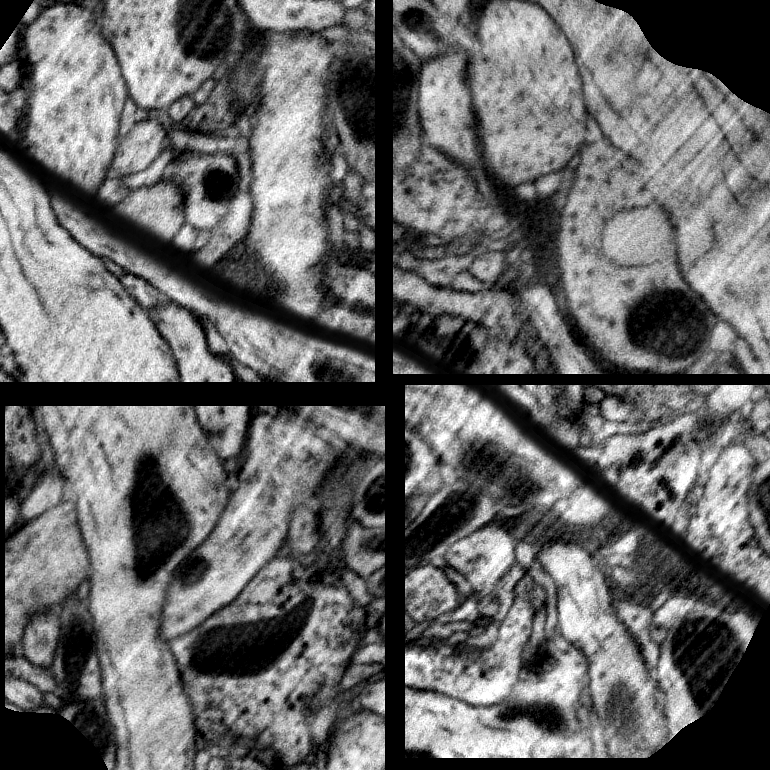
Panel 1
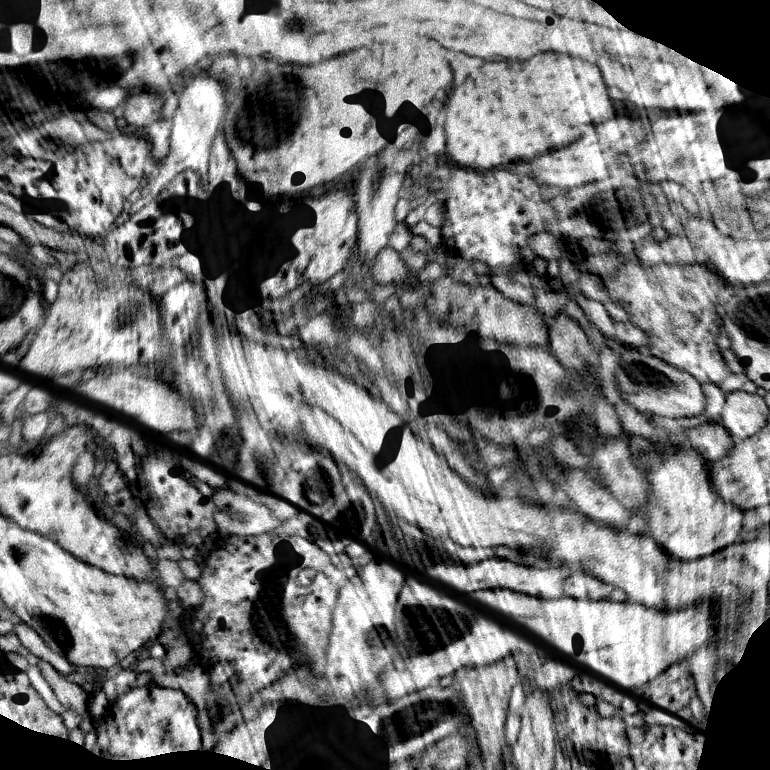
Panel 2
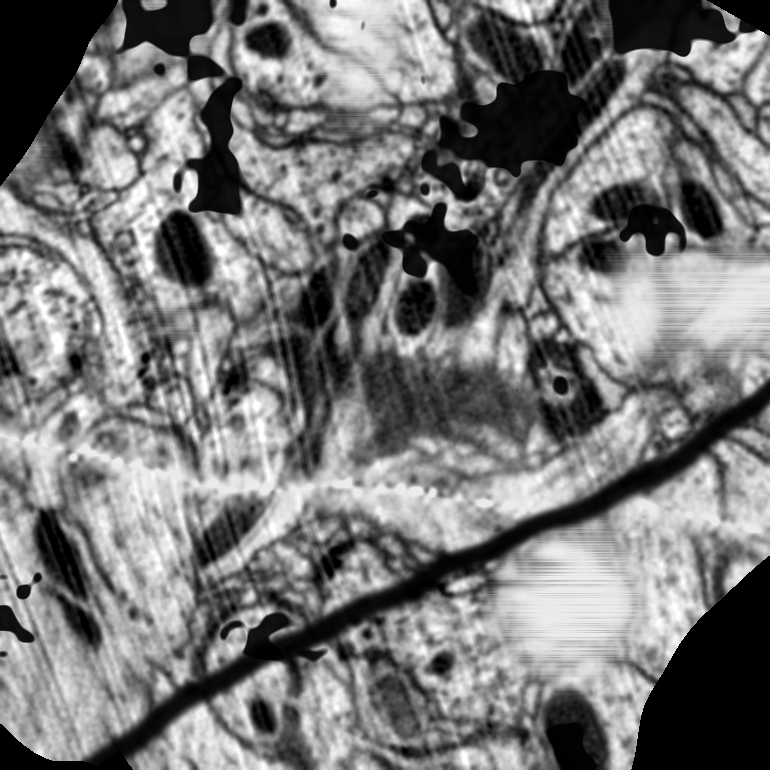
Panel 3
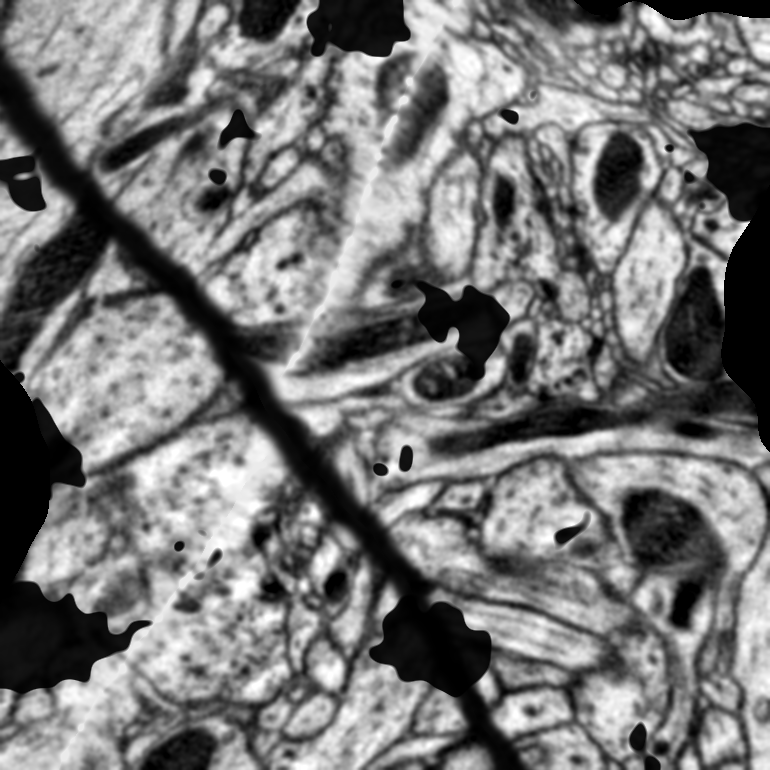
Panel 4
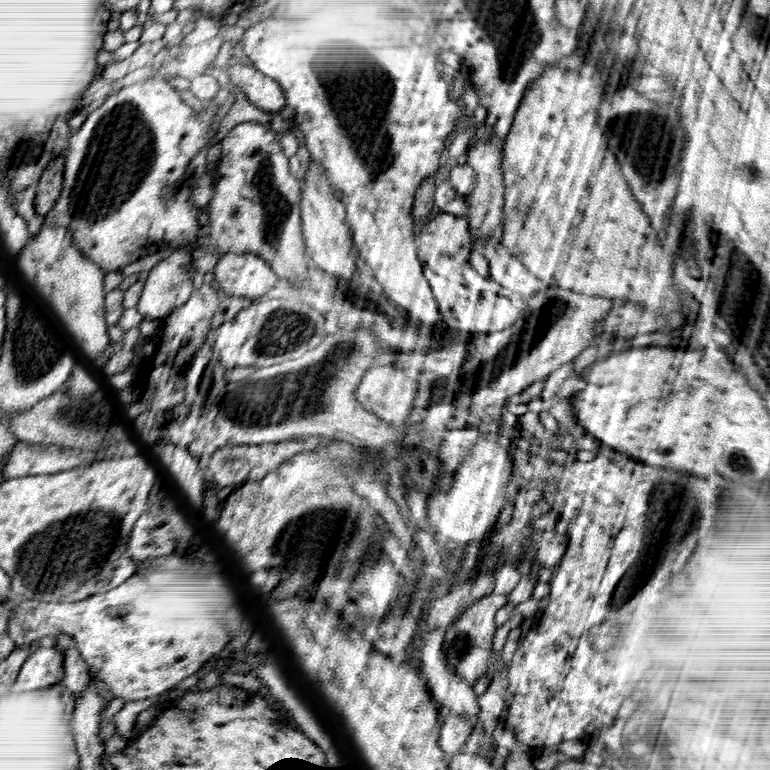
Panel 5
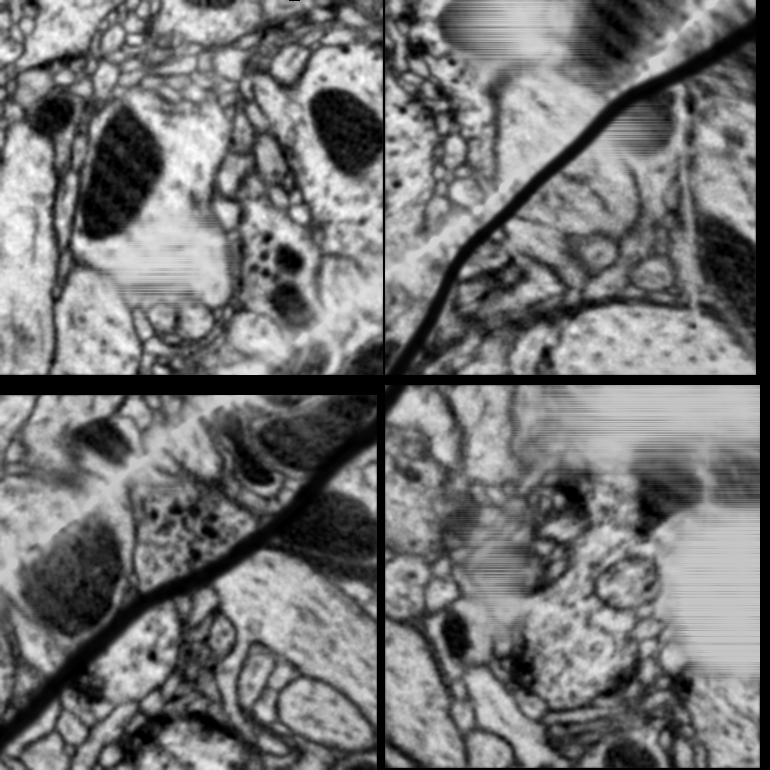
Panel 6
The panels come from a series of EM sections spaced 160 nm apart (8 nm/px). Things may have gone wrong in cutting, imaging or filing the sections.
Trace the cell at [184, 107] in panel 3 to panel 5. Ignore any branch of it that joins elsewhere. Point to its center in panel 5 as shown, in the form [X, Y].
[377, 108]

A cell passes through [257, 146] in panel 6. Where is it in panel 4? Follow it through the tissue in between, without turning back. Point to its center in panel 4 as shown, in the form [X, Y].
[566, 109]

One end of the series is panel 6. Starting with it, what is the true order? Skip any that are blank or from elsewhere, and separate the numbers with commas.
6, 5, 4, 3, 2, 1

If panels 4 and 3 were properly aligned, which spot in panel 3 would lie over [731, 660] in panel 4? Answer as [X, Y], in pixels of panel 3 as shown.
[769, 211]

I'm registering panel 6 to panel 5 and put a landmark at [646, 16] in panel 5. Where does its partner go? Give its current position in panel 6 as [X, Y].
[643, 39]

